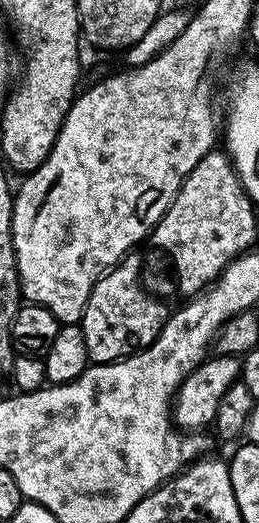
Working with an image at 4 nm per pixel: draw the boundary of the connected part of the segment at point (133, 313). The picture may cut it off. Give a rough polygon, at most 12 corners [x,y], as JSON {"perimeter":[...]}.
{"perimeter":[[143,256],[96,281],[80,324],[90,363],[150,346],[168,310]]}

